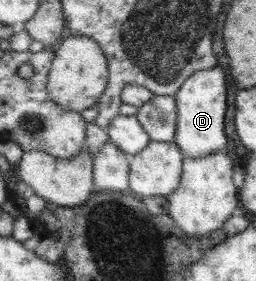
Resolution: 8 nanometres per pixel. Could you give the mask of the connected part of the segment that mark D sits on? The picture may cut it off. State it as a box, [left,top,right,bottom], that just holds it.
[173,67,227,157]

